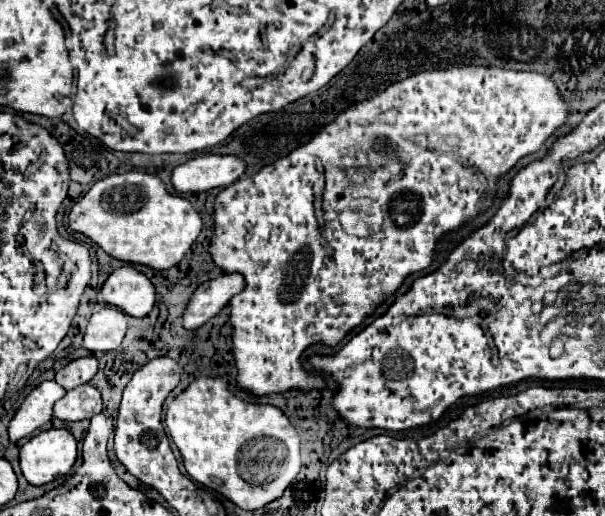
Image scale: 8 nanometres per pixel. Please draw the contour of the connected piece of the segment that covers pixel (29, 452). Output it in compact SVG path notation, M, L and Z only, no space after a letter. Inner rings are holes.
M44 430L20 448L20 468L32 486L44 486L70 472L76 462L76 438L66 430Z

